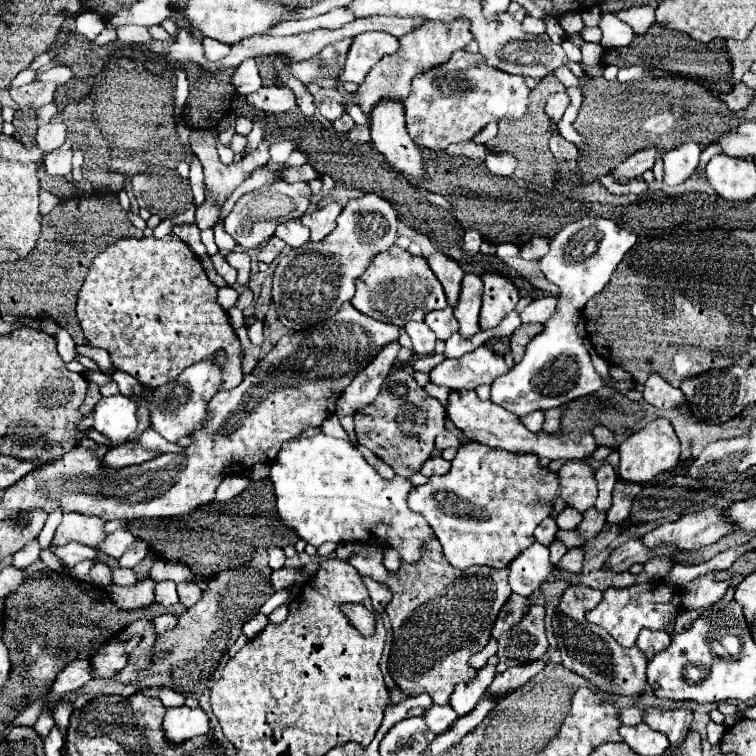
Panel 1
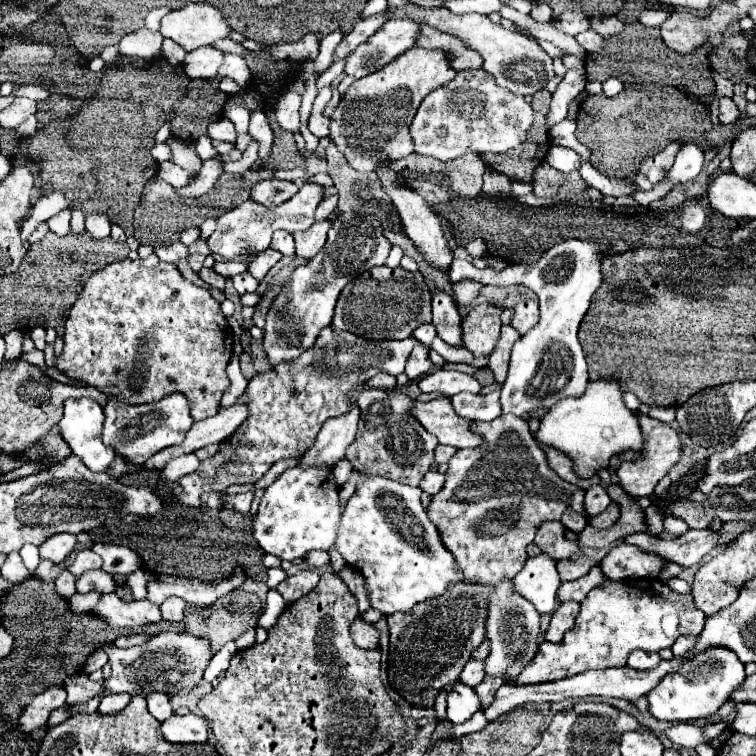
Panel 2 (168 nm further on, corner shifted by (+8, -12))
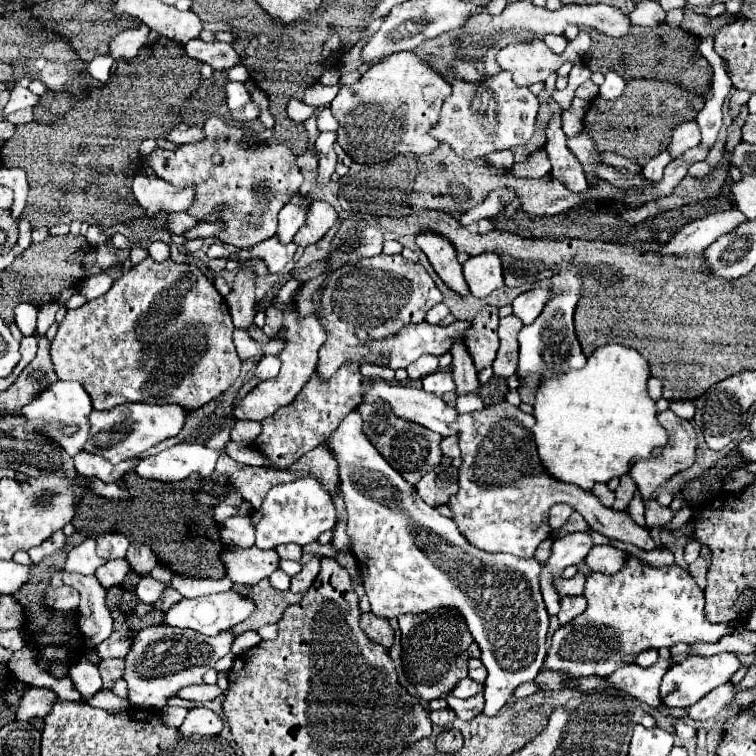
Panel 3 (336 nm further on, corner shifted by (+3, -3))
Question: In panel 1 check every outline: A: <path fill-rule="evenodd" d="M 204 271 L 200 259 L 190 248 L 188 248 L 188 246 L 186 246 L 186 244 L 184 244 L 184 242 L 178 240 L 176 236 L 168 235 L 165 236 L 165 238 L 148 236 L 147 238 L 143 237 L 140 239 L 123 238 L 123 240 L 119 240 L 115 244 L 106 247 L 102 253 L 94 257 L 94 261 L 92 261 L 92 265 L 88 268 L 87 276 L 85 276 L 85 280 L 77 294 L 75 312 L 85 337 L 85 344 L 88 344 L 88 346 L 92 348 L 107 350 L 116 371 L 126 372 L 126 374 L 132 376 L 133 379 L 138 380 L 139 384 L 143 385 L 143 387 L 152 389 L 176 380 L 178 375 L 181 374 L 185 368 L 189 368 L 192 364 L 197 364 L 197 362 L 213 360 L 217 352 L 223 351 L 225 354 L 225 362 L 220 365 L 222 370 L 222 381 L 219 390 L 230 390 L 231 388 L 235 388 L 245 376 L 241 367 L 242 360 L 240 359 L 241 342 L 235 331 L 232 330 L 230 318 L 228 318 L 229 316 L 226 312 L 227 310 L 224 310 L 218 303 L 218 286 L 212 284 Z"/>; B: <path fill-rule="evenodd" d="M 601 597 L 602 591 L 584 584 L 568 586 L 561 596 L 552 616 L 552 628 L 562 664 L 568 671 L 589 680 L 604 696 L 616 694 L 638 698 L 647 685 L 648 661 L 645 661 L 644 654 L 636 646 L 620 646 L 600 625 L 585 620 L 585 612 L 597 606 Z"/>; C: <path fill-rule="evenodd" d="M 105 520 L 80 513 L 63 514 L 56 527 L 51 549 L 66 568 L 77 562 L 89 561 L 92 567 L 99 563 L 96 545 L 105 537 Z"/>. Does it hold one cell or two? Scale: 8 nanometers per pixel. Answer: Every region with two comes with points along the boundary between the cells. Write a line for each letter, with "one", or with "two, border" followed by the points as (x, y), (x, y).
A: one
B: one
C: two, border (52, 547), (72, 541), (78, 541), (94, 547)

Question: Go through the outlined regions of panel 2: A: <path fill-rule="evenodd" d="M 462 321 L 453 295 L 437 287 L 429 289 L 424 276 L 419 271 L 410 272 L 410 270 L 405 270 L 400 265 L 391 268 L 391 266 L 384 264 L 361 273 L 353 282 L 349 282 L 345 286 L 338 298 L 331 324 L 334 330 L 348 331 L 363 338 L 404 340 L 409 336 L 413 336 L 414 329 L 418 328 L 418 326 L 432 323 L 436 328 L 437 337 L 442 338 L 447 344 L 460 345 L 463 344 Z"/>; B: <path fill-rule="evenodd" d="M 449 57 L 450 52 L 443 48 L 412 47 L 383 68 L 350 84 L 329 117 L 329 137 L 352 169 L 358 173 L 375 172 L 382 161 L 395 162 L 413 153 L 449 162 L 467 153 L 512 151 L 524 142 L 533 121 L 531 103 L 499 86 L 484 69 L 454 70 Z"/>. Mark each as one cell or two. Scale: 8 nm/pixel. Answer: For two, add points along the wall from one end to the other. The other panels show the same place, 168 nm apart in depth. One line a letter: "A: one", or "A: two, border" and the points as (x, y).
A: two, border (431, 289), (430, 309), (432, 322)
B: two, border (457, 71), (446, 83), (433, 89), (419, 104), (408, 126), (414, 152)

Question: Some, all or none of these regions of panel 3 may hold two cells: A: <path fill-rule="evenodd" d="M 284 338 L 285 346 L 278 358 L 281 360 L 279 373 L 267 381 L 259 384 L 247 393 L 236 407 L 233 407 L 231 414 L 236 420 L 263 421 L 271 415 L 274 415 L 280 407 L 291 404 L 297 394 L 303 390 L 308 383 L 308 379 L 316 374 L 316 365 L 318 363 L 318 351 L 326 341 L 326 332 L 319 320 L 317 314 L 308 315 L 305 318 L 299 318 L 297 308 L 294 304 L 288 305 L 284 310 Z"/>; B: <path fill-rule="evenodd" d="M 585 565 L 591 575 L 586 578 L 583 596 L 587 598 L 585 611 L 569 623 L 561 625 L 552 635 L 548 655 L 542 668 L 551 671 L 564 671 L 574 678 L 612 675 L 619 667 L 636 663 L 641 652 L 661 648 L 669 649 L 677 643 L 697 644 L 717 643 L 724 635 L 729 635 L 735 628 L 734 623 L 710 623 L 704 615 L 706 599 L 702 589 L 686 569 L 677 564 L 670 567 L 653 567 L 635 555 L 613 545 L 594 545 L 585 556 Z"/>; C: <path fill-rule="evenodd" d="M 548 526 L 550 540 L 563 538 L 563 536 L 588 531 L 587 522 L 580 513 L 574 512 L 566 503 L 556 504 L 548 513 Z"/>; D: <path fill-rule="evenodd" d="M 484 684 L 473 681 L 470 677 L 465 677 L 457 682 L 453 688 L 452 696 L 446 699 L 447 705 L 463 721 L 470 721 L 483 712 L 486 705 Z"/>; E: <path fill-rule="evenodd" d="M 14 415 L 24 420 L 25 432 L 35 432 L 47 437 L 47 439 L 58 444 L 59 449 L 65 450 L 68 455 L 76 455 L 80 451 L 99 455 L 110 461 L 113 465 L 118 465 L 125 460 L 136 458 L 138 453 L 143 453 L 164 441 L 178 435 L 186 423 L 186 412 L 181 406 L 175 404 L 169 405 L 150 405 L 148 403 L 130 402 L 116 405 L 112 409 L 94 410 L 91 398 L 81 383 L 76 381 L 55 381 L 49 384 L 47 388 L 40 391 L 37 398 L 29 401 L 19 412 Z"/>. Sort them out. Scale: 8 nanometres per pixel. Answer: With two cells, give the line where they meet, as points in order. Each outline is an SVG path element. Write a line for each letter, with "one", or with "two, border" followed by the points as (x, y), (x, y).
A: one
B: two, border (627, 554), (624, 564), (619, 570), (611, 574), (597, 571), (592, 572)
C: two, border (573, 511), (558, 529), (549, 531)
D: two, border (482, 693), (479, 692), (465, 699), (452, 696)
E: two, border (93, 410), (87, 417), (89, 423), (88, 439), (83, 444), (82, 450)

